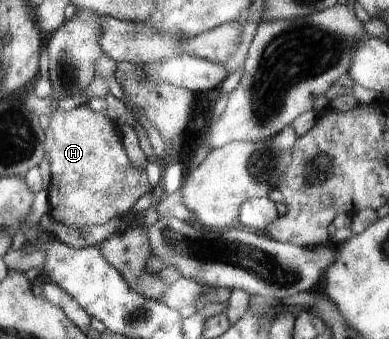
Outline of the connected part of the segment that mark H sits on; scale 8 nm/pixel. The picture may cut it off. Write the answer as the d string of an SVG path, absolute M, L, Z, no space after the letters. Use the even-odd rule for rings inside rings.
M88 104L80 105L71 111L55 111L50 116L50 124L46 128L46 158L50 163L50 184L47 190L49 200L48 214L58 222L75 228L86 228L106 224L115 220L117 216L126 215L128 210L136 204L150 190L150 182L146 178L146 171L136 169L128 160L128 154L122 146L118 130L112 126L104 114L90 109Z

